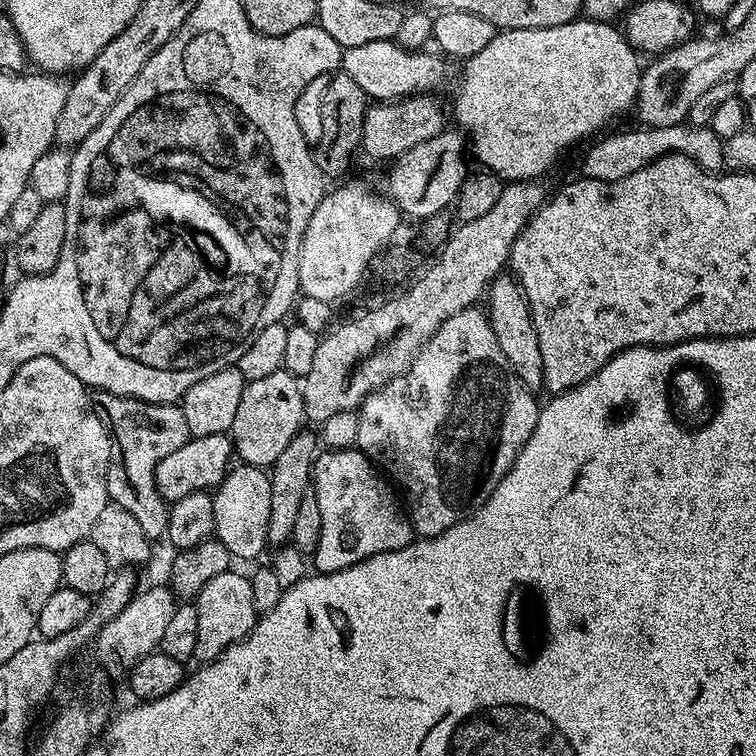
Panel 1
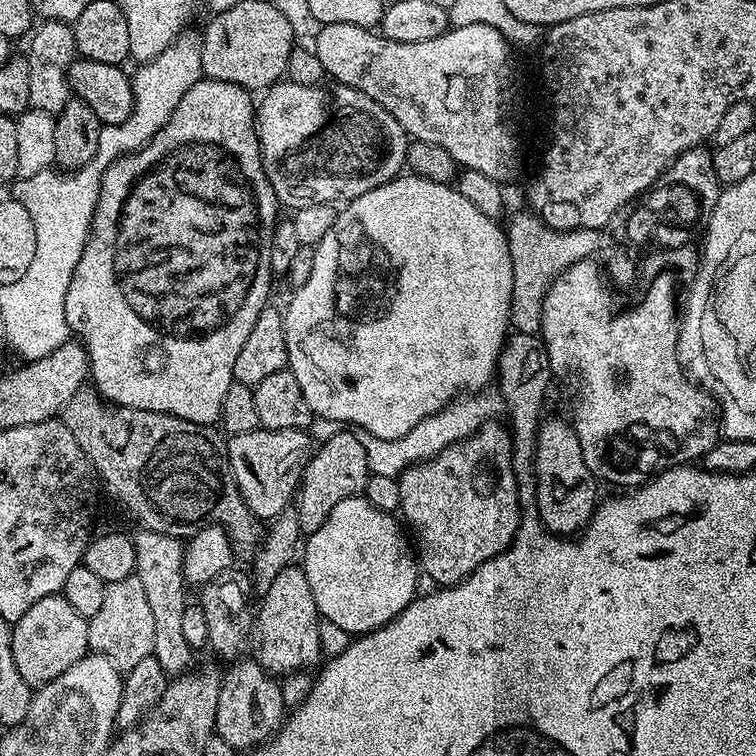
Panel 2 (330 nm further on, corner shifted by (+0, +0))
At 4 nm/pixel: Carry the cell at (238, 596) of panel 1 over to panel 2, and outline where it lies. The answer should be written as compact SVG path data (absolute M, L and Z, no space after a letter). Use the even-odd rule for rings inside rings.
M240 658L235 661L231 665L232 668L229 670L229 672L225 671L223 673L221 682L220 682L220 693L218 694L218 714L216 715L216 730L215 735L220 736L222 738L222 741L225 743L228 743L230 746L237 750L251 750L253 748L260 747L261 744L264 743L266 740L272 739L273 736L276 735L277 730L280 729L281 724L284 723L286 719L286 708L284 712L284 692L282 689L279 688L277 681L273 679L269 673L265 672L262 665L260 665L259 659L252 658L252 660L244 660L245 658Z

